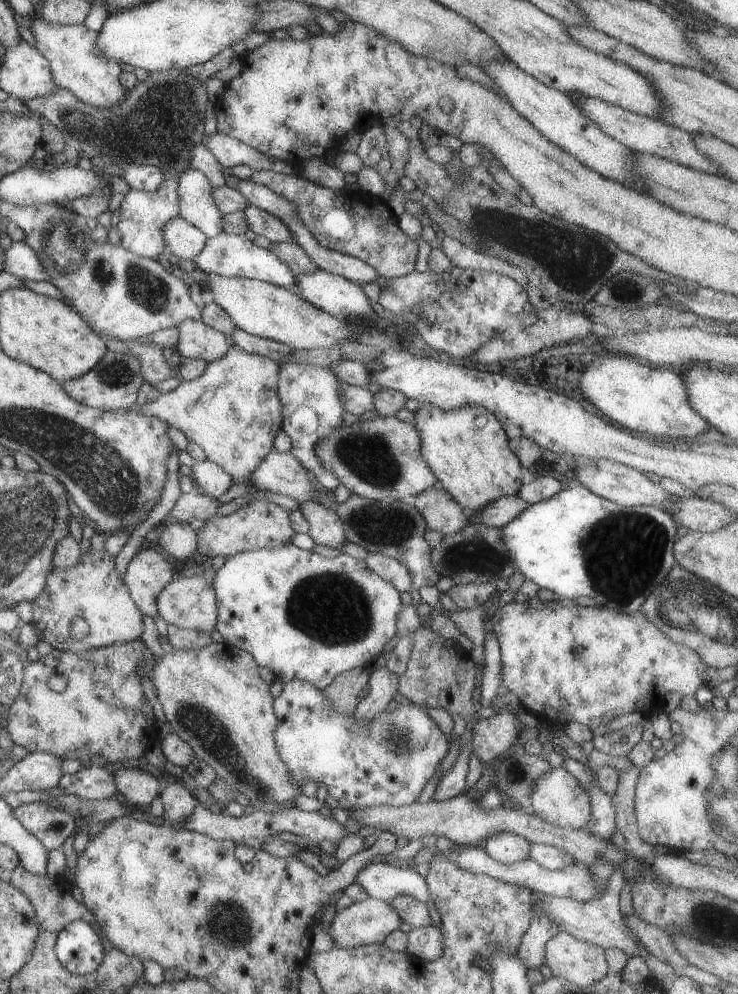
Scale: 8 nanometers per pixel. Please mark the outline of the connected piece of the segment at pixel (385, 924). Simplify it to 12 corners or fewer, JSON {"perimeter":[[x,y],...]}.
{"perimeter":[[367,897],[338,910],[328,928],[337,949],[382,943],[400,918]]}

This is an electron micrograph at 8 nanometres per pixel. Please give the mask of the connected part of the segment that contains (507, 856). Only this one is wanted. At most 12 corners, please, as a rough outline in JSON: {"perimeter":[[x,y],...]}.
{"perimeter":[[501,831],[488,836],[482,849],[497,862],[529,859],[529,843]]}

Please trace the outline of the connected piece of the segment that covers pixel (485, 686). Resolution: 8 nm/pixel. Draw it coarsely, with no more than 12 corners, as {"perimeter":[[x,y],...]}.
{"perimeter":[[491,631],[484,634],[479,704],[498,699],[500,652]]}

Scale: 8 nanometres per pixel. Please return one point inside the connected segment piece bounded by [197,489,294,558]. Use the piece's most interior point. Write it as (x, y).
(261, 524)

